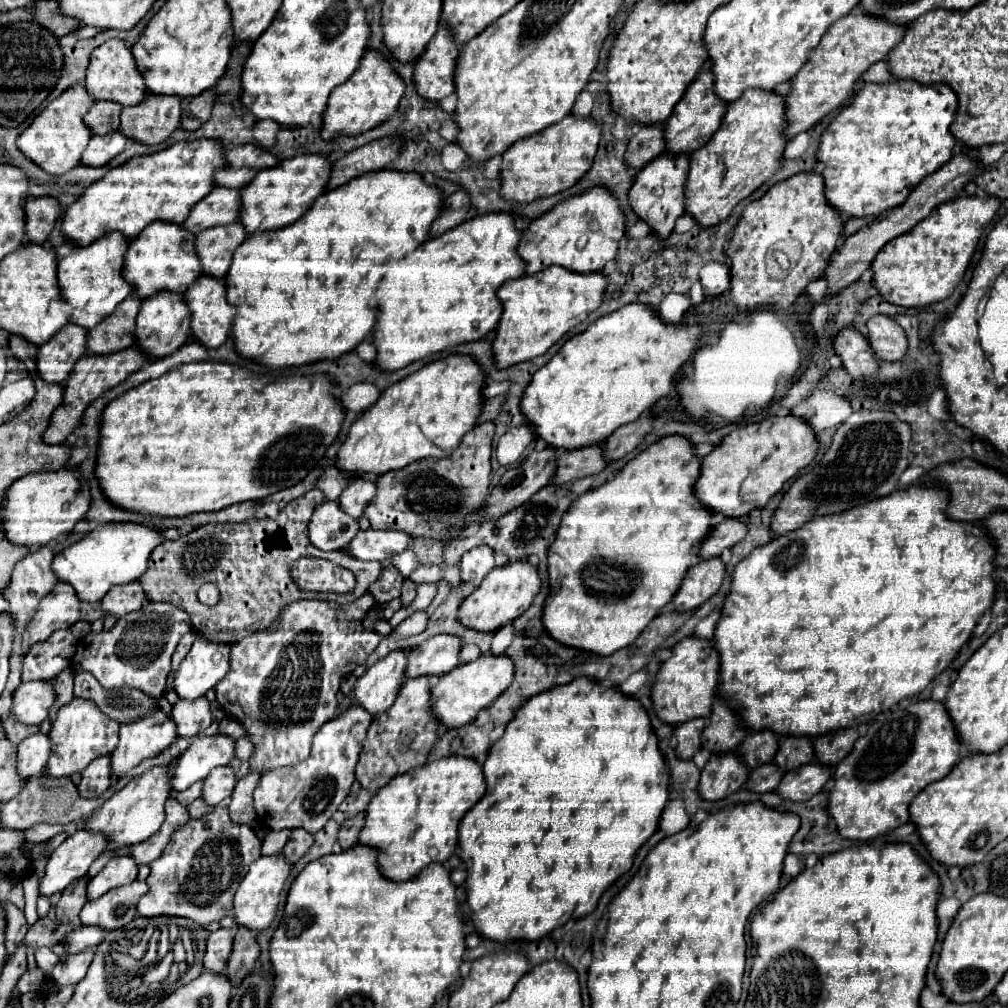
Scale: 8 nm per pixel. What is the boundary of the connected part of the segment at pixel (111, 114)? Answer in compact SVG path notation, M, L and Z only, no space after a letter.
M96 101L86 115L86 123L90 123L94 135L116 131L120 127L120 111L122 105L116 101Z

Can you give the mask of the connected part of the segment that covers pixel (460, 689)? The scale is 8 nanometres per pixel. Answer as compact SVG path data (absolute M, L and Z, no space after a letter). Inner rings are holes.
M482 655L472 663L464 663L440 677L432 687L434 715L446 727L462 727L476 719L482 707L488 707L514 679L514 663L508 655Z

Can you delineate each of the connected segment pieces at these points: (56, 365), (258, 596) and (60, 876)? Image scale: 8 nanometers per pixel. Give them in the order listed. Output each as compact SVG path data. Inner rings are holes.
M68 323L48 343L40 345L38 371L48 383L62 383L70 377L76 361L88 351L88 329Z
M312 489L290 501L276 519L202 525L176 541L164 541L152 551L148 559L148 569L138 581L142 583L148 599L170 601L178 607L186 607L192 619L192 629L196 629L196 633L208 641L222 643L236 643L244 639L244 635L260 631L260 627L268 627L268 623L272 623L276 615L280 615L282 607L296 599L324 599L336 603L356 601L378 579L382 563L360 561L344 551L324 553L312 547L308 539L308 523L312 511L322 501L324 493L320 489ZM300 557L322 557L332 561L334 565L350 569L356 575L354 591L338 595L300 589L290 575L292 563ZM206 583L216 583L216 587L220 589L220 601L214 607L198 603L196 593Z
M78 831L70 835L46 863L46 875L40 881L40 893L52 895L64 891L68 883L88 873L88 867L108 849L108 839L100 831Z

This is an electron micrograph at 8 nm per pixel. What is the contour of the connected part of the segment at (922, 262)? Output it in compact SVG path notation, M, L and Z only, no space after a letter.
M966 195L936 207L932 215L920 221L912 231L892 239L880 249L872 263L874 287L878 293L902 307L924 307L948 299L964 279L982 227L994 219L998 207L1000 199L994 195Z

